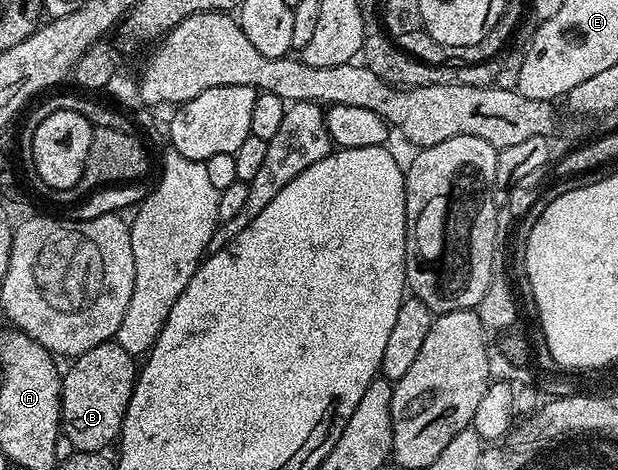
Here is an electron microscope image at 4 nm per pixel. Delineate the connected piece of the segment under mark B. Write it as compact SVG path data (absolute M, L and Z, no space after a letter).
M115 341L95 345L95 349L87 349L87 353L76 356L69 368L64 368L61 376L61 431L69 438L73 451L106 450L108 443L116 444L121 434L123 417L127 413L127 405L131 401L131 393L137 384L138 364L134 356L127 353Z

